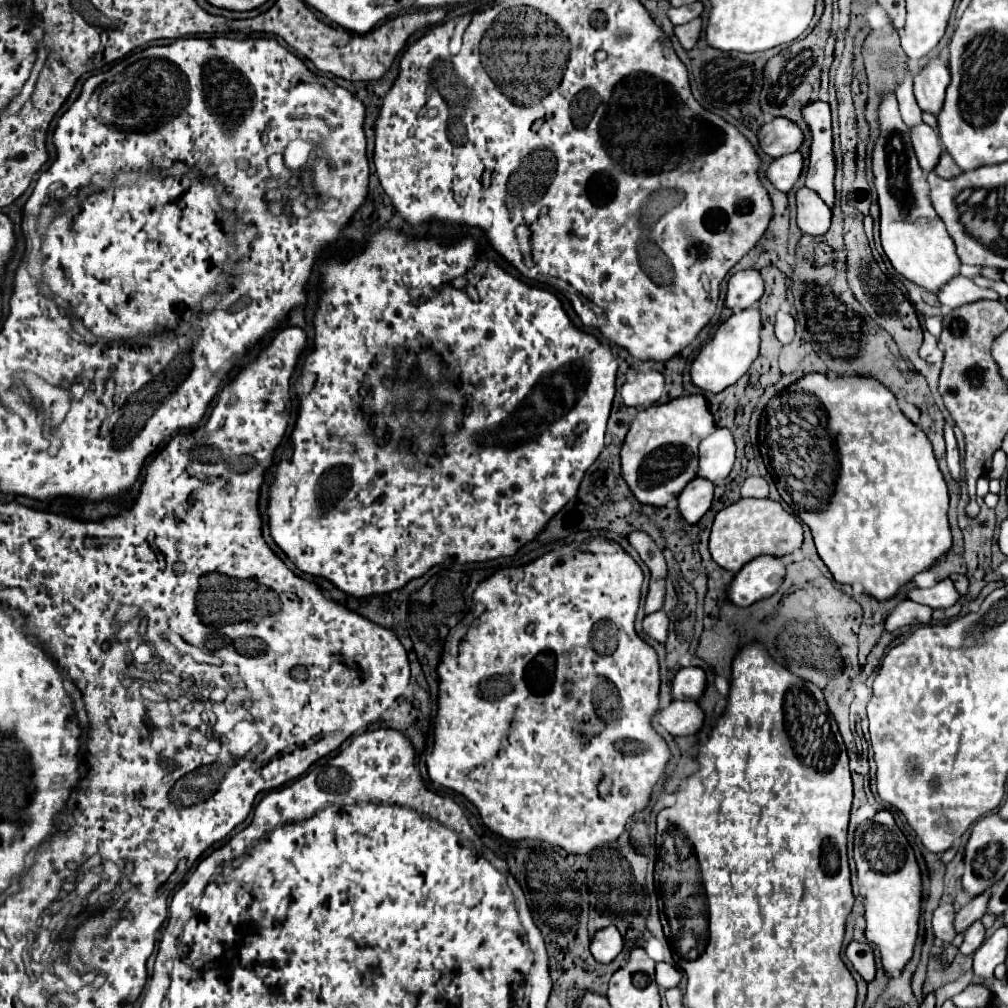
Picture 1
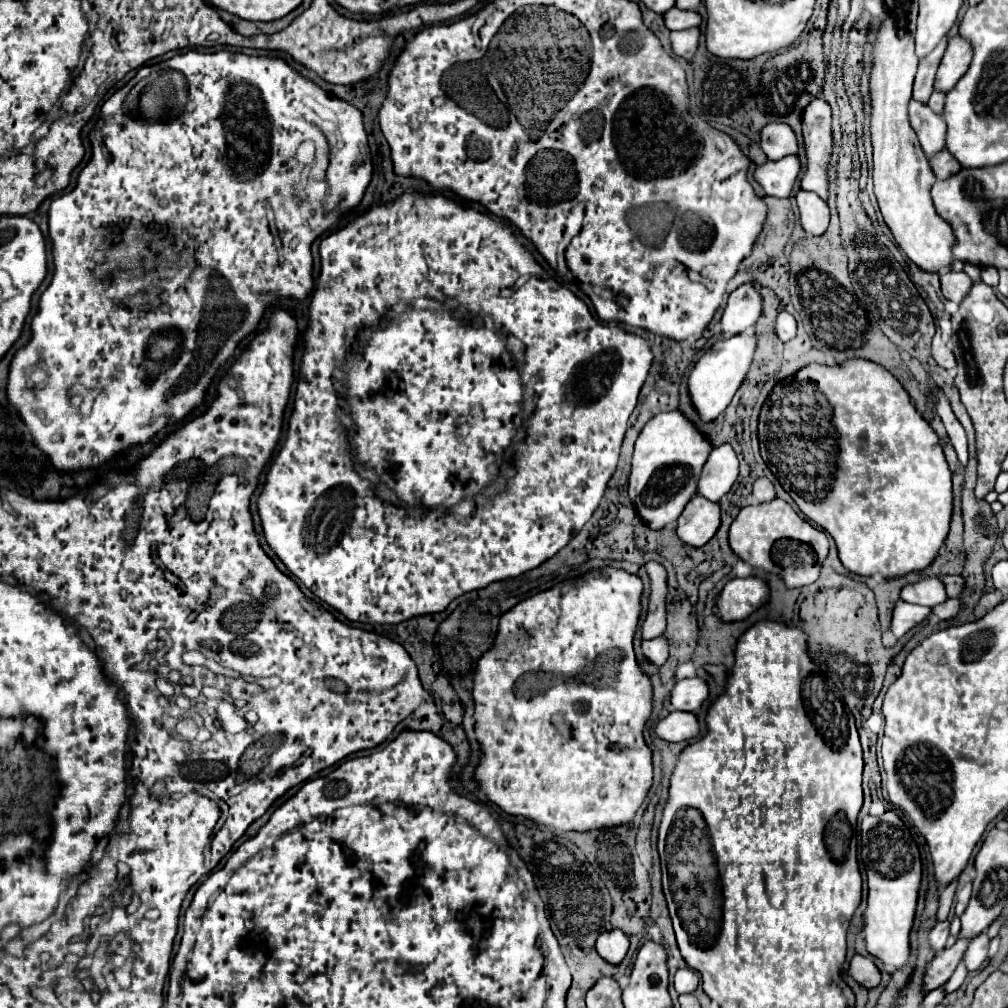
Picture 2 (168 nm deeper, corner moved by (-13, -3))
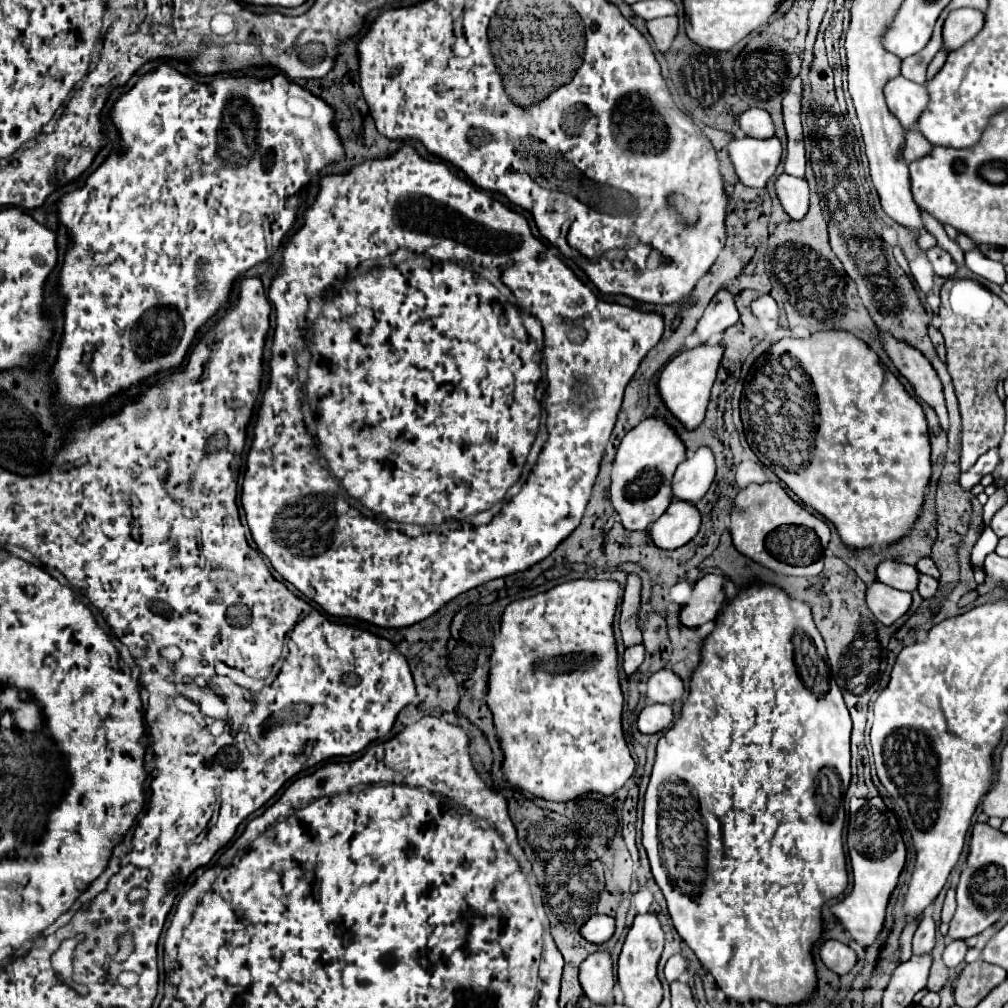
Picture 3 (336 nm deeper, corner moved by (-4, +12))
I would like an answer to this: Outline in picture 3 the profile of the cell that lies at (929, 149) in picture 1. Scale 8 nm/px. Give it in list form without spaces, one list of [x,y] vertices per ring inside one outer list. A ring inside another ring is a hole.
[[[895,77],[885,85],[885,99],[889,111],[901,121],[905,129],[913,129],[927,107],[929,93],[925,85],[913,83],[905,77]]]

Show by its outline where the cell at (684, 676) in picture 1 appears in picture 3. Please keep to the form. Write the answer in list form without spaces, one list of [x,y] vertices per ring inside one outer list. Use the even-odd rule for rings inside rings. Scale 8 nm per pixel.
[[[661,669],[653,673],[647,681],[647,697],[651,703],[667,703],[673,705],[685,693],[683,681],[671,669]]]

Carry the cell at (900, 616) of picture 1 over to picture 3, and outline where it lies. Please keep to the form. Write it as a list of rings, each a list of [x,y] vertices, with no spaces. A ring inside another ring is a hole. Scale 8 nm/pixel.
[[[875,581],[875,585],[867,589],[867,605],[879,623],[891,625],[911,607],[911,593]]]

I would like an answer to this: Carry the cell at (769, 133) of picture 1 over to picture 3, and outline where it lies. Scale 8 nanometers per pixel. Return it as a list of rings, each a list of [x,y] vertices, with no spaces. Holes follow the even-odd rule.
[[[757,107],[747,109],[741,115],[739,123],[741,123],[741,129],[745,131],[747,137],[767,139],[767,137],[773,137],[775,135],[775,125],[771,121],[771,115],[765,109],[757,109]]]

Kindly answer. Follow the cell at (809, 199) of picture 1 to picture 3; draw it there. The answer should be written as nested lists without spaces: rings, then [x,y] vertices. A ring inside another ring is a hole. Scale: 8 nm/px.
[[[781,173],[775,181],[777,197],[791,219],[803,219],[809,209],[809,185],[805,179]]]

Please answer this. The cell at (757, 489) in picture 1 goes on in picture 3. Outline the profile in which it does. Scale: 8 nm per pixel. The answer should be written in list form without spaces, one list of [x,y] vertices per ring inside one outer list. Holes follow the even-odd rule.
[[[743,461],[739,465],[739,469],[737,469],[737,485],[739,485],[739,489],[745,489],[751,483],[765,483],[765,481],[767,481],[767,477],[765,477],[763,469],[757,463]]]

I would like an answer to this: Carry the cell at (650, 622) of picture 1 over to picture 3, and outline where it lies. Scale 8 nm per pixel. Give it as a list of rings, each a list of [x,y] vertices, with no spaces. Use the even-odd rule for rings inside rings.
[[[643,643],[627,647],[625,655],[623,655],[623,671],[629,673],[629,675],[635,673],[639,669],[639,665],[643,663],[643,659],[645,659],[645,647],[643,647]]]

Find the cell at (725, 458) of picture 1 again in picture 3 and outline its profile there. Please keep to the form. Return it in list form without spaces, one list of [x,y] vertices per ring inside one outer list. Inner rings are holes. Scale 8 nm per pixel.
[[[709,447],[697,449],[675,471],[673,493],[675,499],[697,503],[711,487],[715,479],[715,455]]]

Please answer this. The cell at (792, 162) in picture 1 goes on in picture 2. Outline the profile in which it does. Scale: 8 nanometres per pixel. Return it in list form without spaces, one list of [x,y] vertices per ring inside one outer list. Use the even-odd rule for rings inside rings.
[[[784,156],[780,160],[768,160],[754,170],[754,180],[764,188],[766,196],[788,198],[792,184],[800,172],[796,156]]]

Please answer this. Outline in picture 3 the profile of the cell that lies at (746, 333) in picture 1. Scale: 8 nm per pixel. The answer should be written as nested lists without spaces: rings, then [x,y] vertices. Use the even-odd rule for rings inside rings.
[[[715,343],[715,345],[697,345],[693,349],[681,351],[661,371],[661,377],[659,377],[659,383],[657,383],[659,391],[661,391],[661,397],[663,397],[663,401],[667,405],[667,409],[687,429],[699,427],[701,421],[705,419],[705,409],[707,409],[707,403],[709,403],[711,387],[715,383],[721,359],[723,359],[723,345],[721,343]]]

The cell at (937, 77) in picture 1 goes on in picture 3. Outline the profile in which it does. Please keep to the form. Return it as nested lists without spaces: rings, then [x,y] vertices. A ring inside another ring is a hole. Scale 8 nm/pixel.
[[[977,9],[951,11],[943,25],[943,51],[955,51],[971,41],[983,27],[983,13]]]

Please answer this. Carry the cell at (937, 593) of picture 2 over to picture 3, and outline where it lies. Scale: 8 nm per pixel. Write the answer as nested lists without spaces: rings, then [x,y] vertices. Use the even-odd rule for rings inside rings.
[[[883,561],[877,565],[877,579],[901,591],[915,591],[919,585],[919,571],[907,563]]]

